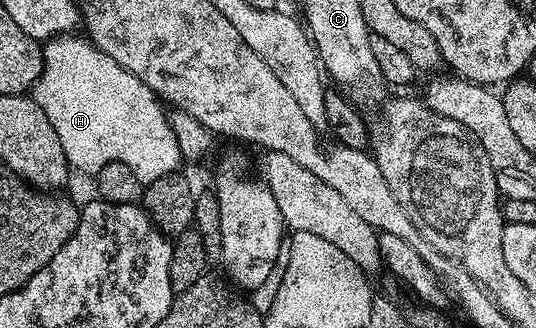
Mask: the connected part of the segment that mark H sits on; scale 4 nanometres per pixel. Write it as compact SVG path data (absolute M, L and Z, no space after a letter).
M57 36L43 43L44 67L34 87L36 103L42 112L46 112L46 120L54 124L54 132L58 132L58 140L62 140L62 152L66 152L69 167L94 176L106 164L121 162L145 184L177 173L182 165L180 149L166 110L164 114L161 99L150 87L142 84L138 76L122 68L118 60L106 56L106 52L92 45L87 37L76 37Z

